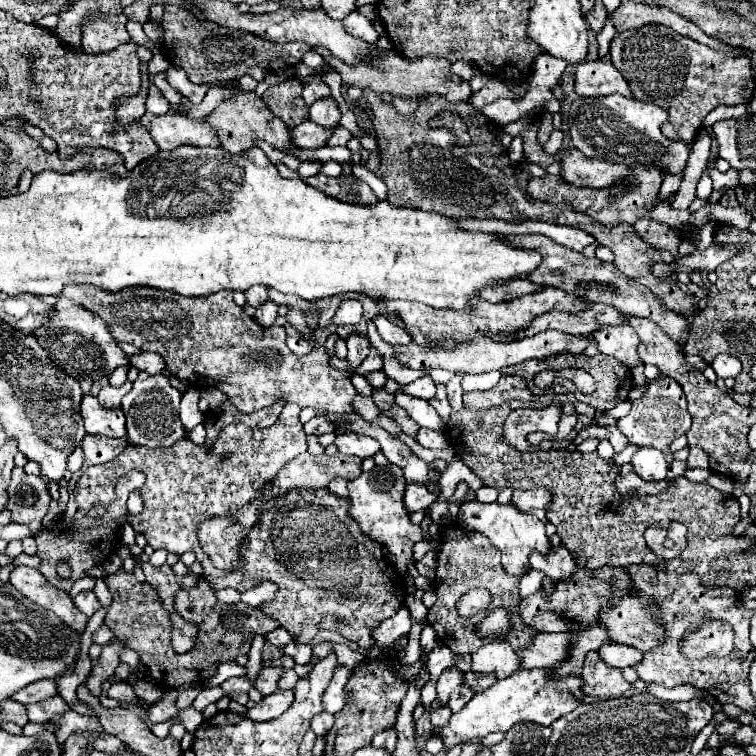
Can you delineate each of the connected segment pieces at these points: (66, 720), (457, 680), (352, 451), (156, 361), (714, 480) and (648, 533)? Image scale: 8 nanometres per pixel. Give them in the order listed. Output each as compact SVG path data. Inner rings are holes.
M72 710L66 712L66 714L62 714L62 716L58 716L54 722L60 724L60 730L56 732L56 736L60 738L60 744L62 744L70 734L74 734L74 732L86 732L86 730L100 732L100 730L102 730L102 726L100 726L98 720L88 718L88 716L80 716L80 714L72 712Z
M450 668L446 670L440 678L438 678L438 684L436 684L436 694L438 694L438 706L446 706L448 700L450 700L450 694L462 684L462 672L458 668Z
M338 434L336 436L336 446L340 454L350 454L350 456L358 456L358 458L372 458L374 454L380 452L380 444L376 444L376 440L372 440L370 436L360 436L360 434Z
M140 352L136 356L130 356L132 366L136 366L138 370L144 370L148 374L160 374L164 372L164 356L160 356L158 352Z
M712 473L706 481L710 486L724 492L724 494L732 495L732 480L721 474Z
M670 522L668 528L650 526L644 533L646 544L662 558L670 560L687 546L687 528L680 522Z

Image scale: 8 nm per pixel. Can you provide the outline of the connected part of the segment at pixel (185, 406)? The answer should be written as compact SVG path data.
M188 390L182 394L180 420L186 430L192 430L194 426L202 424L202 420L204 420L204 412L198 408L198 398L200 398L200 392L196 392L196 390Z

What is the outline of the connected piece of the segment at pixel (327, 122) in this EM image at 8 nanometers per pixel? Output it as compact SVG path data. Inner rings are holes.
M326 96L324 100L316 100L316 104L310 106L310 120L320 126L336 126L340 122L342 114L338 108L338 102L334 96Z

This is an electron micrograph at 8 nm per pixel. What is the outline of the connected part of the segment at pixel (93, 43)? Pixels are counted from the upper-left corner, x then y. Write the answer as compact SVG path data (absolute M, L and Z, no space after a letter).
M124 14L86 18L82 24L82 48L88 54L104 54L128 42L132 36L126 30Z

